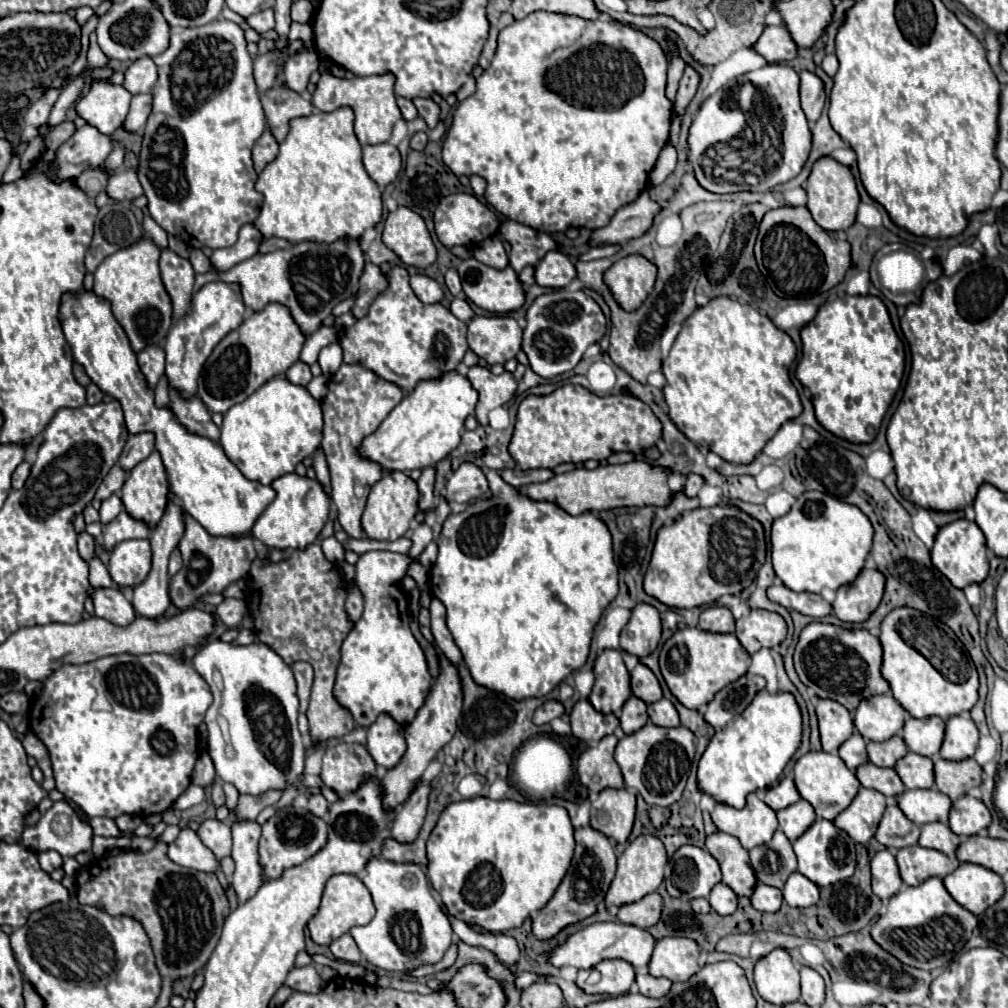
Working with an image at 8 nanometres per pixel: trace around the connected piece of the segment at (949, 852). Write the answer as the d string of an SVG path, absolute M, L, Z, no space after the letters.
M930 822L920 826L920 846L932 848L938 852L944 852L946 856L954 856L956 846L960 844L960 838L950 830L950 826L940 822Z

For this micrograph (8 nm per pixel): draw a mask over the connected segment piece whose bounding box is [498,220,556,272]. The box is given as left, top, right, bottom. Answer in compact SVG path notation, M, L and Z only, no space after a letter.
M512 220L502 222L498 236L512 246L510 266L516 272L520 272L526 266L536 266L550 250L556 250L556 242L550 234L528 226L520 226Z

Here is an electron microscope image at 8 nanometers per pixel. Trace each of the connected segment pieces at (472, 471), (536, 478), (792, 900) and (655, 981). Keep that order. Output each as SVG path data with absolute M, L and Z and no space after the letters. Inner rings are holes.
M464 462L456 472L452 472L452 476L446 482L446 500L448 502L468 504L470 500L478 500L486 496L488 492L490 488L488 488L488 480L484 472L470 462Z
M504 468L504 470L500 470L500 476L510 486L518 488L518 486L534 484L534 482L546 482L554 474L552 474L552 470L520 470L520 468L518 470L510 470L510 468Z
M800 872L790 874L782 888L782 896L788 906L794 908L806 908L818 902L818 886L812 886L808 878L804 878Z
M638 974L636 984L640 988L640 994L650 998L662 998L672 988L672 982L668 978L652 978L650 974Z

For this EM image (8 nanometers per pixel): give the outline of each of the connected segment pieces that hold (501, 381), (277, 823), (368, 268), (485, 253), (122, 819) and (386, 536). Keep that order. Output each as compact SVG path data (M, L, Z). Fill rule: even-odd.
M472 366L468 368L466 378L470 380L472 388L478 392L474 414L480 424L488 424L488 412L492 408L504 406L516 394L516 380L510 372L502 372L500 376L496 376L484 366Z
M286 806L278 810L264 826L260 838L260 864L268 878L280 878L284 870L302 864L304 860L312 858L320 852L328 842L328 824L314 814L308 814L304 808Z
M366 264L364 274L360 276L360 288L358 288L358 296L356 296L352 314L356 318L362 318L368 312L372 298L376 298L376 294L380 294L384 290L384 286L386 286L386 276L380 272L380 268L374 264Z
M492 236L480 242L480 246L474 250L474 258L496 270L504 270L508 266L508 256L498 236Z
M122 814L122 816L116 818L116 824L118 824L120 830L124 830L124 832L136 830L136 828L140 826L140 822L142 822L142 818L140 818L140 816L134 816L134 814Z
M388 472L384 474L368 494L368 504L362 514L362 528L368 538L374 540L398 540L404 536L410 528L410 522L414 520L418 512L418 486L416 482L406 476L404 472Z

